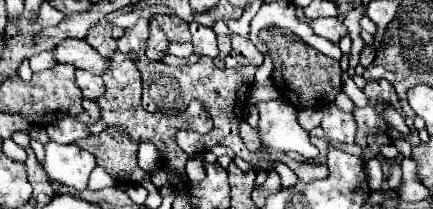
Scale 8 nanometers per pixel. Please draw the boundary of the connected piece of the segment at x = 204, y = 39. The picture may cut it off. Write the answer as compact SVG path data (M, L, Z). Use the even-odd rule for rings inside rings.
M190 22L190 32L192 32L192 44L194 52L198 56L208 56L216 58L218 56L218 46L216 46L216 34L210 28L204 28L198 22Z

